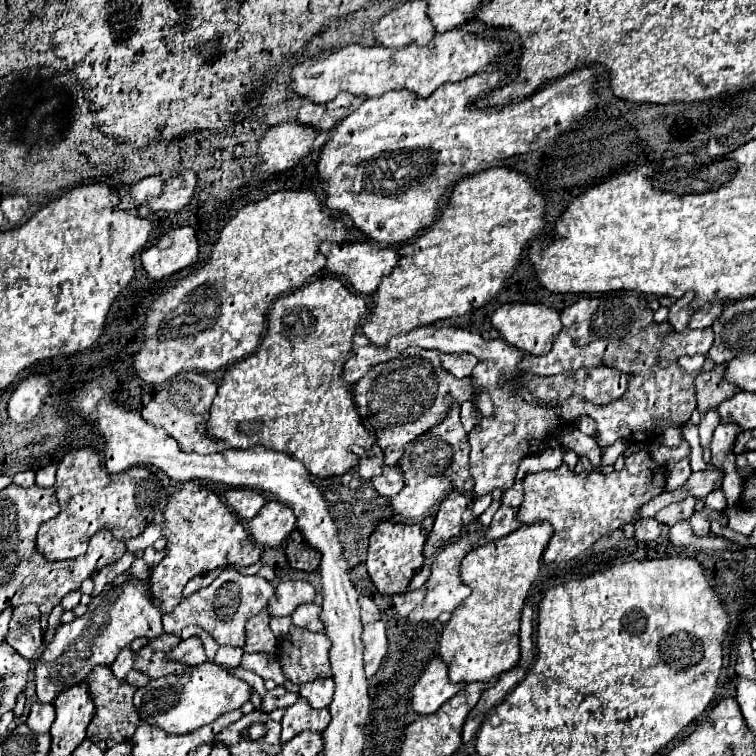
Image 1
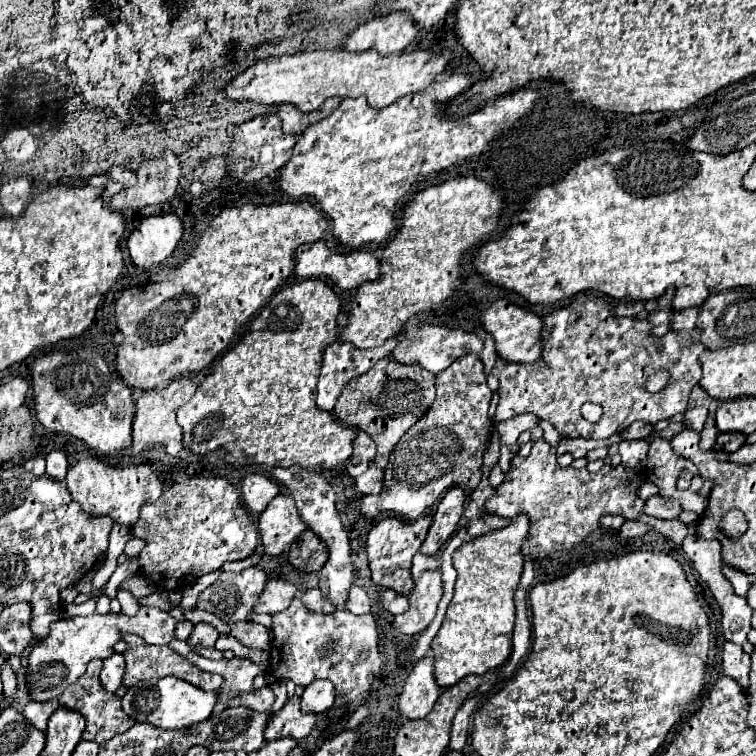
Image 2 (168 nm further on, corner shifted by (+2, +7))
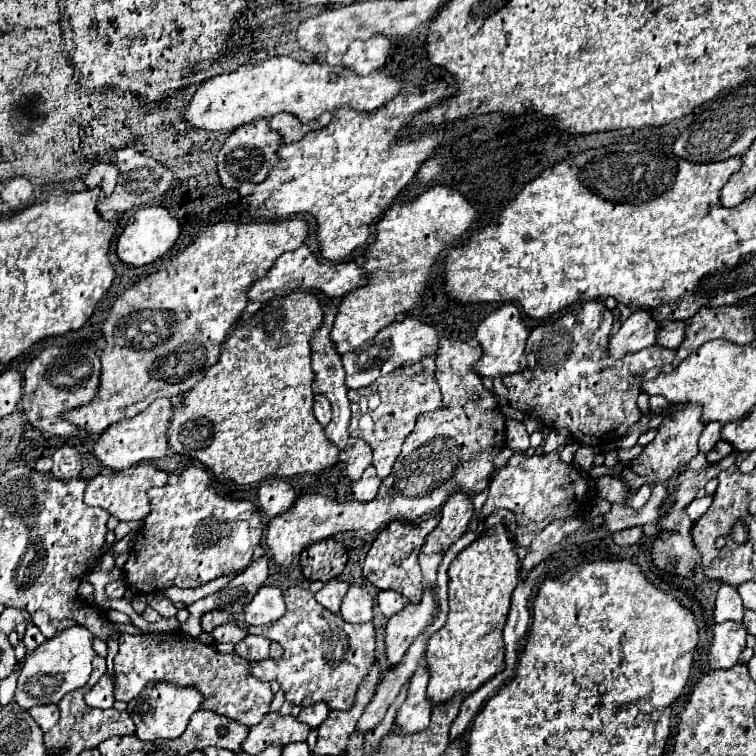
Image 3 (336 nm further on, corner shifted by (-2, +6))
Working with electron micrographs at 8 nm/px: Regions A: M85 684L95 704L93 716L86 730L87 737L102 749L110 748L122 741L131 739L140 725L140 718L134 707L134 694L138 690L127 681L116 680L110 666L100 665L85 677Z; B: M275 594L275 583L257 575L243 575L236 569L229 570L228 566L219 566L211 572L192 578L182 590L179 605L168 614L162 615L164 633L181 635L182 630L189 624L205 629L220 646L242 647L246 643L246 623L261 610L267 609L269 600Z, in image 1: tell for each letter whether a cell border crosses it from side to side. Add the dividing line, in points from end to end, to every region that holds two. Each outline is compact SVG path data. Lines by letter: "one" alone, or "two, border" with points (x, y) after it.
A: one
B: two, border (227, 569), (205, 587), (201, 587), (183, 598)

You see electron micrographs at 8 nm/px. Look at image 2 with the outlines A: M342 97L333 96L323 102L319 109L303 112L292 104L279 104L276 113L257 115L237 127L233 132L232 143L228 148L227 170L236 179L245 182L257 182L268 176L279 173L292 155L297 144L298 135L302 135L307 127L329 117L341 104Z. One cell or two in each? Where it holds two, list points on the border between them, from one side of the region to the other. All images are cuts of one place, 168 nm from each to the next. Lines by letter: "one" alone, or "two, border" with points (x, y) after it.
A: two, border (276, 113), (281, 121), (281, 127), (286, 132), (297, 136)

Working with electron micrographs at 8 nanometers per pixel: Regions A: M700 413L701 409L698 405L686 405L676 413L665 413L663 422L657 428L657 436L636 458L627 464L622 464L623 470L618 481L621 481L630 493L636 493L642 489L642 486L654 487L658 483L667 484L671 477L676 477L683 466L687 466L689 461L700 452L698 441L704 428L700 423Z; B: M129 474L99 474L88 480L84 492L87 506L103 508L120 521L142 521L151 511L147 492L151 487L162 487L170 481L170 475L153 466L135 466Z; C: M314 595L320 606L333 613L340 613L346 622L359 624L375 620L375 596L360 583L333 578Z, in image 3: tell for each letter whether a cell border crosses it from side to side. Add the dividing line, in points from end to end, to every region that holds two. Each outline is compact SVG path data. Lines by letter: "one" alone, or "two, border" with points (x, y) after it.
A: one
B: one
C: two, border (353, 583), (342, 598), (339, 608), (340, 612)

